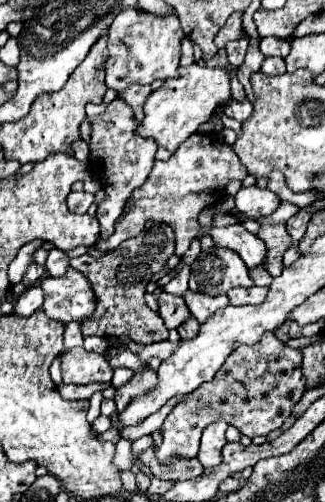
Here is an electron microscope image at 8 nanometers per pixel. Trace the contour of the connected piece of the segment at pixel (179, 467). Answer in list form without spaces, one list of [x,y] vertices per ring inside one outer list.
[[[150,447],[146,451],[140,453],[140,461],[144,465],[148,465],[152,469],[152,473],[160,479],[172,479],[172,481],[186,481],[186,479],[194,479],[198,477],[204,467],[198,463],[198,459],[174,459],[174,463],[168,463],[166,467],[162,467],[158,463],[158,459],[154,459],[154,451],[156,447]]]

